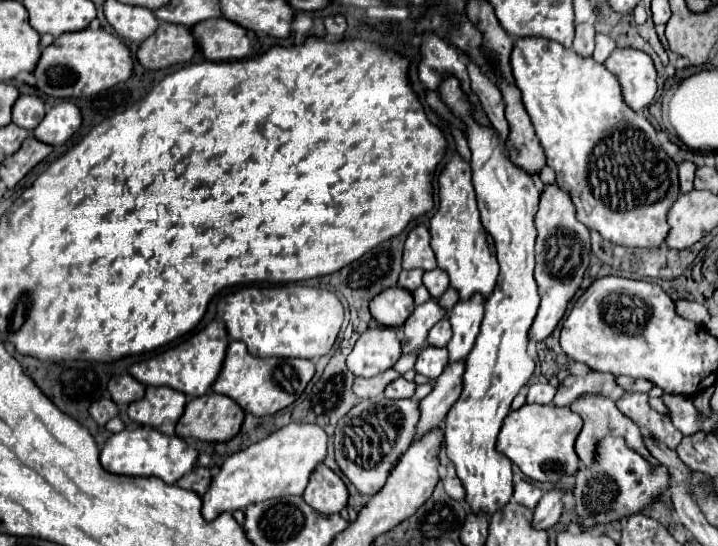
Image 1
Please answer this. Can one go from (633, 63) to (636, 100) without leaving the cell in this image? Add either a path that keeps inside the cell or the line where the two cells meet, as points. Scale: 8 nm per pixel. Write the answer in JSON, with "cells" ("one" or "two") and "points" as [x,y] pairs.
{"cells":"one","points":[[638,82]]}

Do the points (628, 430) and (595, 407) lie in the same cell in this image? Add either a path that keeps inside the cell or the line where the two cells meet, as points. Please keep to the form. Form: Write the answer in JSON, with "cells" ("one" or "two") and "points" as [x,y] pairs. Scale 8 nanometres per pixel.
{"cells":"one","points":[[630,428],[613,413]]}

